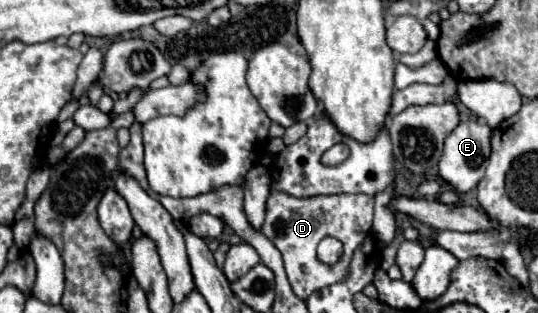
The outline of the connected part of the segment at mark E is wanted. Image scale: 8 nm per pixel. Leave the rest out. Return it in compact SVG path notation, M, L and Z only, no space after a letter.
M473 120L473 122L461 122L445 138L443 156L441 156L441 162L439 162L439 176L445 182L449 182L451 186L455 186L457 192L471 190L483 178L485 168L487 168L487 160L489 160L489 138L491 138L491 132L493 130L489 126L485 126L485 122Z

